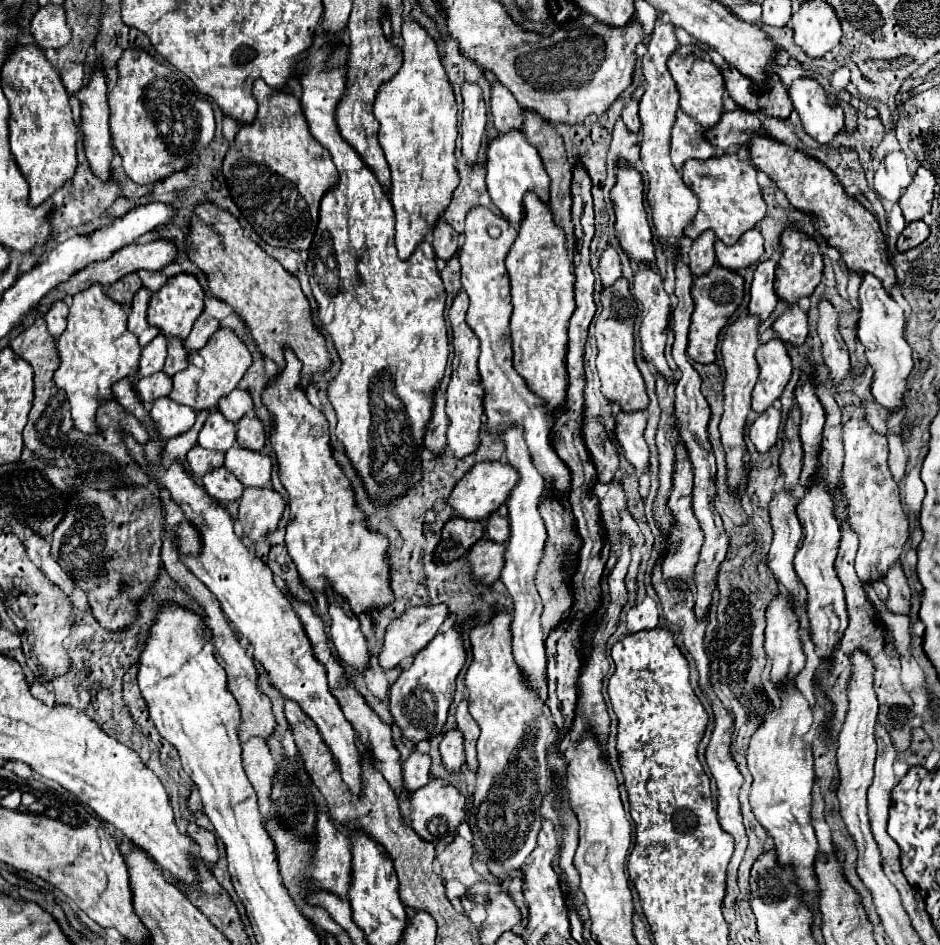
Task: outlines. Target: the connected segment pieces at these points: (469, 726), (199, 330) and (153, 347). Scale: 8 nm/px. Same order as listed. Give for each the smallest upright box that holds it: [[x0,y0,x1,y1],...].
[[457,698,479,772],[183,312,219,352],[137,334,167,380]]

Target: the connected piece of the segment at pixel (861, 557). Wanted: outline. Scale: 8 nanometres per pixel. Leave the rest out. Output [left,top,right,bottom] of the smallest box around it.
[839,418,909,584]

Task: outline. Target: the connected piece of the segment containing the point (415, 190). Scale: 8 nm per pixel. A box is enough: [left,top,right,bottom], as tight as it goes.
[373,18,459,260]

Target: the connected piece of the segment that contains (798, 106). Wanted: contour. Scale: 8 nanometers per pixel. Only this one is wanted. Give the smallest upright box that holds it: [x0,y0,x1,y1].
[789,78,843,144]

